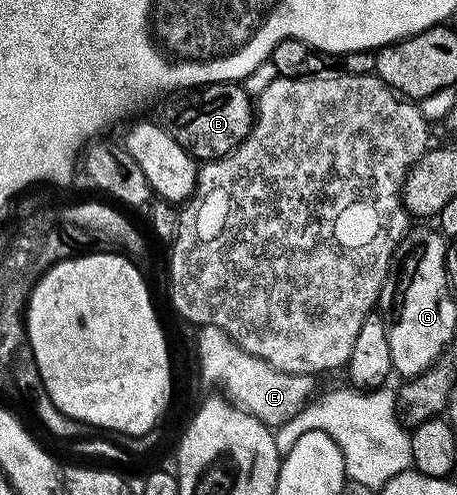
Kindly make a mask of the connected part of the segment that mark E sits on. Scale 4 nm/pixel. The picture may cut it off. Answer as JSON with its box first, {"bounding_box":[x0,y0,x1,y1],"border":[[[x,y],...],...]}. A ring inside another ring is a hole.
{"bounding_box":[197,325,314,428],"border":[[[214,325],[200,327],[197,332],[198,367],[206,379],[222,382],[226,397],[234,405],[255,415],[270,428],[281,426],[310,401],[314,379],[308,374],[287,374],[266,359],[259,359],[237,345],[229,334]]]}

